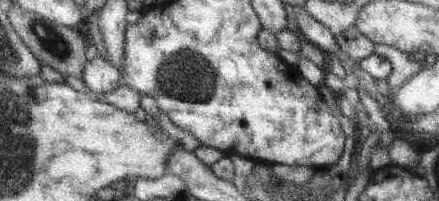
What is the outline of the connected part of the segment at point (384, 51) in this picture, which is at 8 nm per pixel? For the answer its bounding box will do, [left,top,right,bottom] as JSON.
[373,43,422,101]

